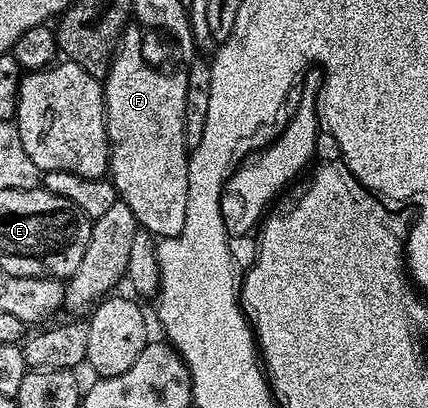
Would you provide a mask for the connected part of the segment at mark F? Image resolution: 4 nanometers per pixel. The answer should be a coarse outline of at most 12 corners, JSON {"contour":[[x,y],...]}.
{"contour":[[128,28],[103,82],[109,177],[156,239],[185,228],[182,73]]}

